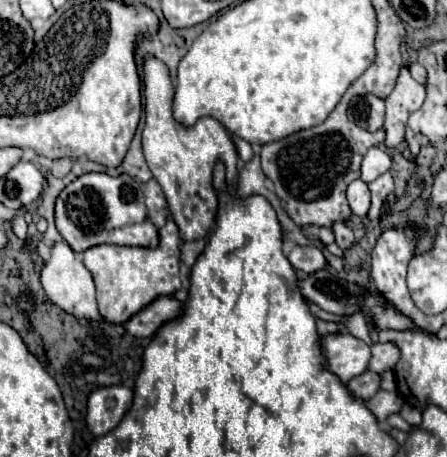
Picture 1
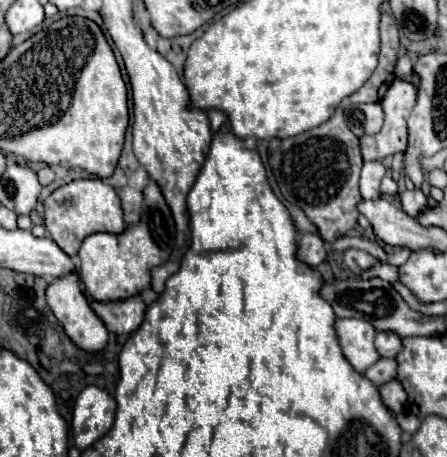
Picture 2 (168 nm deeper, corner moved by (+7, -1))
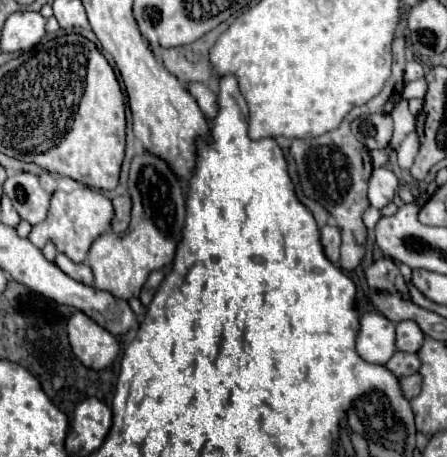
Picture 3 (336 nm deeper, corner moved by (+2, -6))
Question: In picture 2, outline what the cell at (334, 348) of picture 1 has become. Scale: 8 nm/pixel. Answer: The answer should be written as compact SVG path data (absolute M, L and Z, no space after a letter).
M342 318L336 322L336 332L344 356L354 366L354 370L364 372L380 358L378 350L374 348L376 328L370 322L358 318Z

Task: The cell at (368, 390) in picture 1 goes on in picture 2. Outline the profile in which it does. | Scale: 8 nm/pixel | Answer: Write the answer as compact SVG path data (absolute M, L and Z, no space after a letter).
M380 358L376 364L372 364L364 376L372 382L376 382L376 386L382 386L386 382L390 382L392 378L396 378L396 368L398 368L398 362L396 358Z

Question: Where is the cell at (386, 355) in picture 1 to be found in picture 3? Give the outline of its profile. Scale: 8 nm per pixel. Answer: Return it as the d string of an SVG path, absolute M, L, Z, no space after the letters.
M401 321L397 323L397 339L395 345L399 351L405 353L417 353L423 343L423 331L417 327L415 321Z

